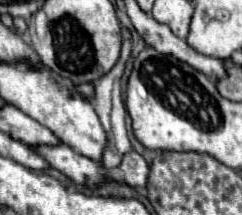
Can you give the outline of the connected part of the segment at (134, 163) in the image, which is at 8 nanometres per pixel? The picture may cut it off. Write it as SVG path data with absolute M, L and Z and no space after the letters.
M127 152L123 156L123 162L121 162L121 172L123 172L123 180L129 184L129 186L135 186L135 188L145 188L147 186L147 176L149 176L149 164L145 162L145 158L137 152Z

